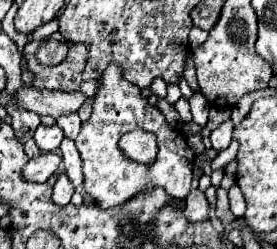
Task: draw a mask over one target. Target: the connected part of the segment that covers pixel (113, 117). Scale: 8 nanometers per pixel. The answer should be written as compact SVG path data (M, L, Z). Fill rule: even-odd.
M107 68L99 78L99 82L101 88L93 100L93 114L89 122L83 124L75 140L77 150L83 158L83 172L85 172L83 186L87 194L93 198L95 204L99 204L99 208L113 208L117 204L123 204L133 194L153 186L165 188L165 192L177 200L185 200L185 196L191 190L191 180L193 180L191 170L195 160L195 154L185 140L185 134L183 132L179 134L179 130L169 128L161 110L149 106L149 102L141 96L141 92L133 88L133 84L121 80L121 72L117 72L117 68ZM133 128L141 128L157 136L159 154L151 166L133 164L123 156L123 152L117 146L119 138L125 132L131 132Z

